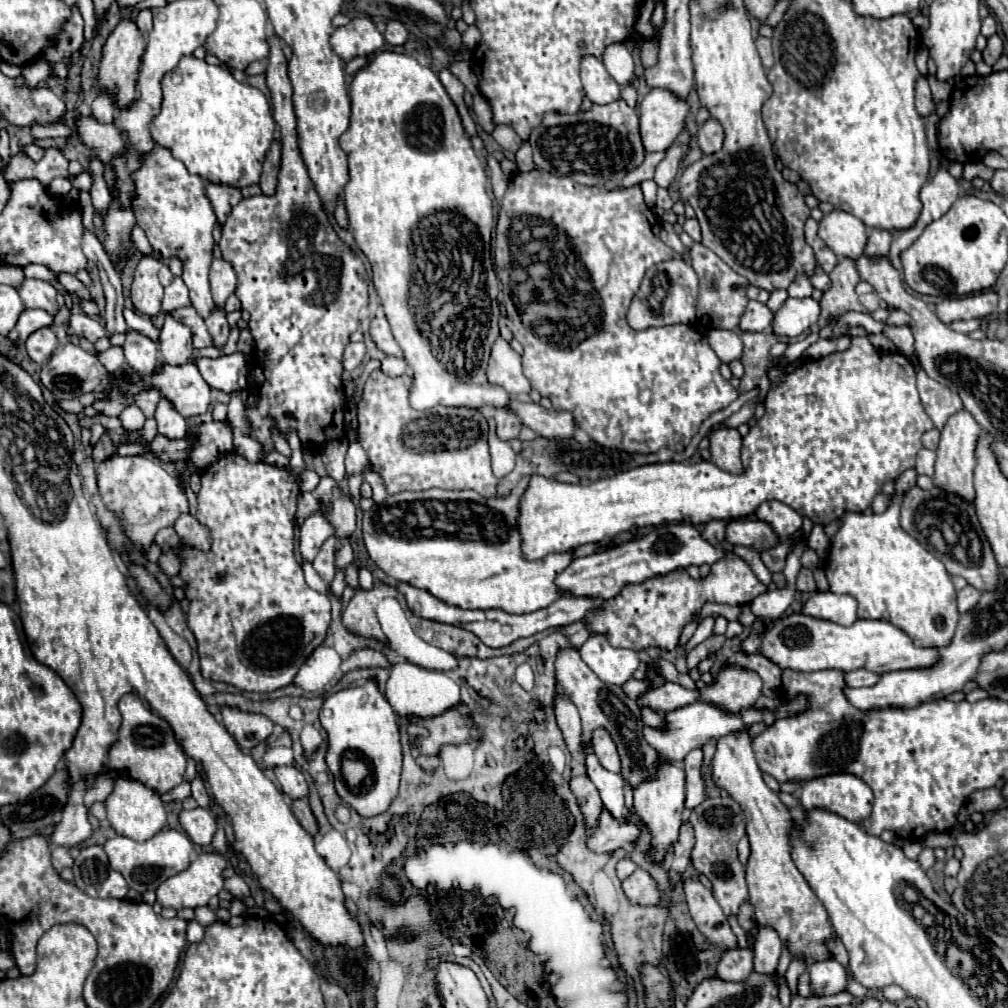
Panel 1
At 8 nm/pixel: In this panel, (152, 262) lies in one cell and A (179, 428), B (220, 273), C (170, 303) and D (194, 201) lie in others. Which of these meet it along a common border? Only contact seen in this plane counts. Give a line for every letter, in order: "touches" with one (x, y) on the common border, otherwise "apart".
A: apart
B: apart
C: touches (161, 300)
D: touches (159, 255)

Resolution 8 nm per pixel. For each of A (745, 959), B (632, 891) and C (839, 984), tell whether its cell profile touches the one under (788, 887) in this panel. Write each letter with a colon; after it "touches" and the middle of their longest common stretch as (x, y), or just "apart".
A: apart
B: apart
C: touches (820, 959)

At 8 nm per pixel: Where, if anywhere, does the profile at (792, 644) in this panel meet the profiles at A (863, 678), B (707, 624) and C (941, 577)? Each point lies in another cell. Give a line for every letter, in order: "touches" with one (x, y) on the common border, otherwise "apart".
A: touches (863, 668)
B: apart
C: touches (901, 630)

